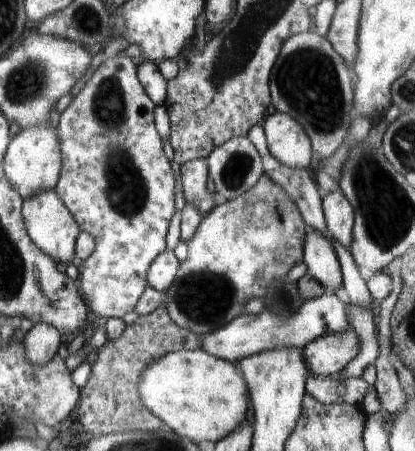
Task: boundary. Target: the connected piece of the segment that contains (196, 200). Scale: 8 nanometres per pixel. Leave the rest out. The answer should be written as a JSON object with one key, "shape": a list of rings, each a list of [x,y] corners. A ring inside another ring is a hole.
{"shape":[[[193,159],[180,166],[181,184],[185,202],[195,205],[198,211],[207,216],[213,210],[213,195],[207,189],[208,168],[203,159]]]}

